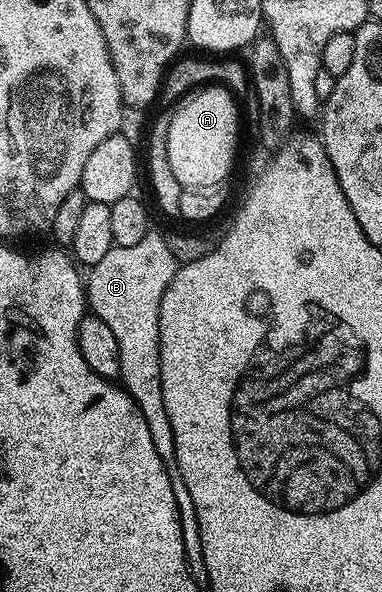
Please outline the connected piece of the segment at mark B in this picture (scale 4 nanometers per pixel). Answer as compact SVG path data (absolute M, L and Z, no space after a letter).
M152 231L133 247L115 245L104 255L101 263L90 266L85 277L85 294L91 304L90 312L100 317L113 330L117 338L117 351L121 355L119 377L127 394L135 401L135 406L145 415L149 435L153 435L153 447L169 471L169 483L173 483L173 499L177 499L177 511L181 519L181 535L191 537L199 529L191 529L191 517L197 517L193 511L193 499L181 471L177 467L177 455L173 443L173 427L169 423L169 411L165 411L165 395L161 391L161 359L159 358L159 312L165 287L173 279L177 268L172 252L166 247L166 239Z

